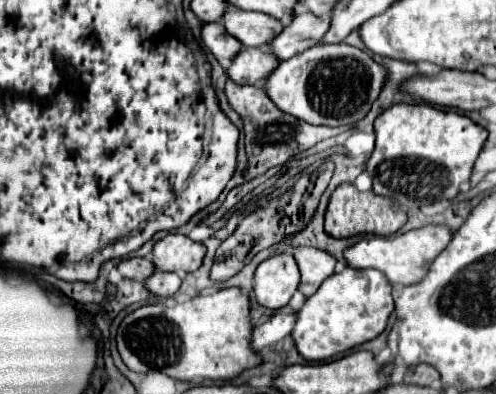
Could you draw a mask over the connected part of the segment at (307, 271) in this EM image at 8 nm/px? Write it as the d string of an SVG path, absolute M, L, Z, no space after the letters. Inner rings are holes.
M297 247L293 251L293 257L301 271L299 291L305 297L313 295L321 287L323 279L327 279L335 273L337 259L333 255L327 255L325 251L315 251L313 247Z

